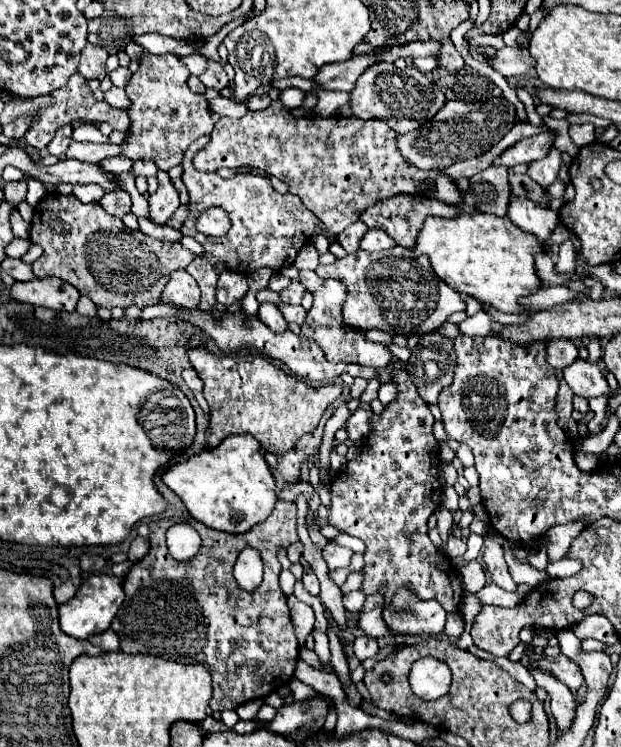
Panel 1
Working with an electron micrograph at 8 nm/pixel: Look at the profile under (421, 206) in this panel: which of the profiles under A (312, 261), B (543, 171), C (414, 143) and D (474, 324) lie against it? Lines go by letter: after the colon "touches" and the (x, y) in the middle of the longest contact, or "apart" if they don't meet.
A: apart
B: apart
C: apart
D: apart

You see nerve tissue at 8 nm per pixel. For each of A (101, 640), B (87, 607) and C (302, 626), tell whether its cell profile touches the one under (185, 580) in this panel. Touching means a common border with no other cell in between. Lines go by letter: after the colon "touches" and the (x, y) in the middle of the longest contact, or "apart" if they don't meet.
A: touches (118, 637)
B: touches (121, 603)
C: touches (291, 621)

